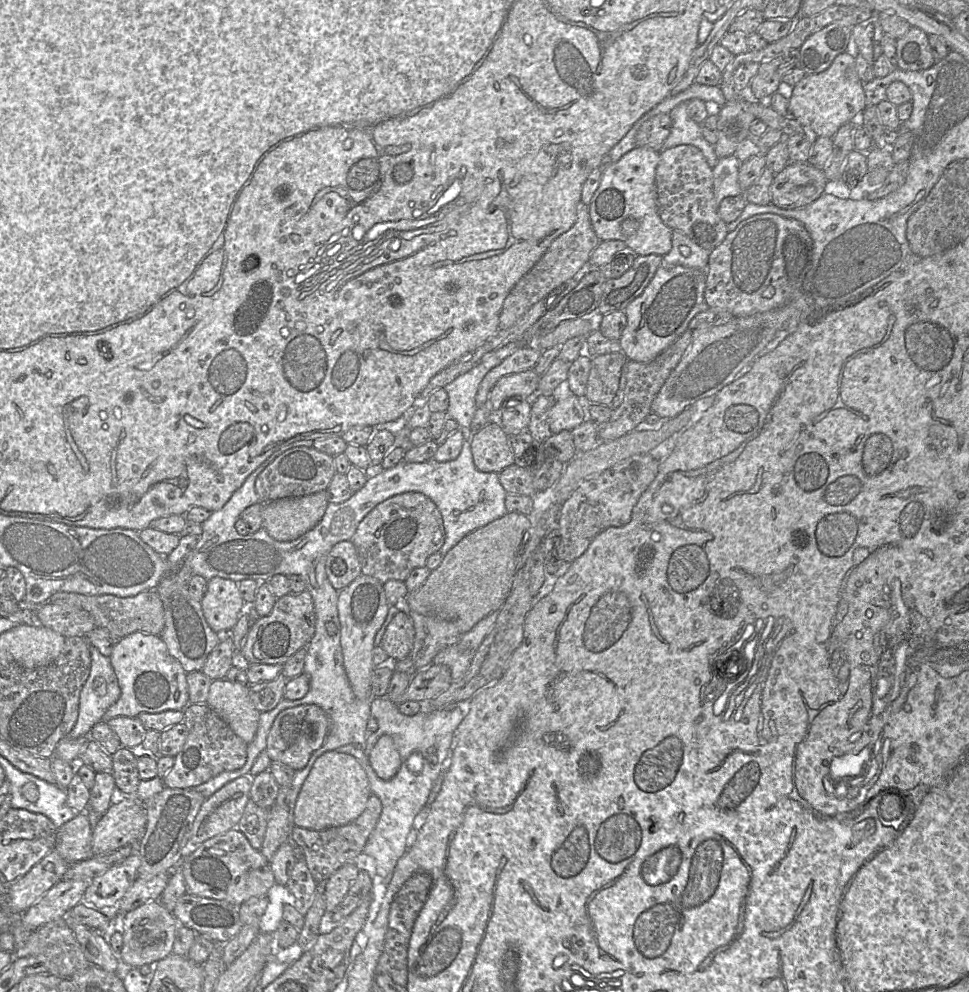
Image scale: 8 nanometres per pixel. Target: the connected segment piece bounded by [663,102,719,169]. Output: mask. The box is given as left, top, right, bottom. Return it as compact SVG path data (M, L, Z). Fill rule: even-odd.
M686 102L677 105L669 115L672 119L672 127L663 143L663 149L681 144L694 145L702 151L709 166L713 169L719 159L715 153L714 145L704 138L700 124L690 118Z

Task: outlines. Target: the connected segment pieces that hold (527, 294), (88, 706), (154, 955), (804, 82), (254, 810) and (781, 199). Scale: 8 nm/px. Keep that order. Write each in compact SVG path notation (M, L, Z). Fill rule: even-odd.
M580 201L574 225L552 241L539 261L515 284L505 298L499 316L499 329L510 328L534 304L571 279L580 269L591 268L589 265L590 255L600 241L591 223L589 205Z
M90 645L91 669L79 697L79 712L70 738L89 736L92 727L120 697L121 690L109 657Z
M159 900L149 901L119 917L119 929L123 937L120 960L124 968L139 968L143 965L155 965L159 960L172 953L175 932L178 923Z
M853 49L836 56L825 71L806 75L790 90L790 111L806 133L833 138L839 128L856 121L867 107L863 85L856 68Z
M249 799L239 822L232 828L242 832L256 850L260 850L264 840L268 812L269 809L261 808Z
M789 162L774 176L770 186L771 203L783 209L805 207L825 190L825 173L806 162Z

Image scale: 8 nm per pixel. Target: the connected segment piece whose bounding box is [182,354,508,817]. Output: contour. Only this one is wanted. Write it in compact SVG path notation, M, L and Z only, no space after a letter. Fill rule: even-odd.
M489 354L468 372L458 376L444 387L449 397L446 411L448 418L454 419L465 437L459 456L451 461L438 462L430 459L421 463L401 461L390 469L384 469L380 474L369 477L365 485L345 502L329 503L321 521L311 530L291 541L277 541L262 527L253 534L241 535L235 529L235 522L241 513L249 506L259 503L255 490L255 482L259 474L271 464L281 453L272 453L256 470L254 470L220 509L211 512L210 517L201 523L202 533L195 548L185 557L183 565L189 567L194 575L210 580L213 577L230 579L234 582L255 580L258 583L267 581L277 575L295 574L300 576L306 590L311 594L315 615L315 633L307 646L303 673L309 677L310 688L307 694L297 700L282 700L270 711L261 712L259 724L254 739L247 745L245 764L237 770L225 771L209 779L207 782L192 787L205 798L210 797L226 783L249 773L257 756L266 749L267 736L277 715L286 708L304 704L318 705L329 718L329 732L322 746L315 750L307 765L297 770L289 801L289 814L294 811L301 787L310 773L315 761L325 752L336 750L356 758L362 766L362 761L368 760L364 746L366 744L366 727L371 709L371 699L361 700L356 697L348 680L343 665L343 655L340 644L341 629L338 617L338 594L330 583L325 569L327 556L332 547L340 541L351 540L359 523L378 504L406 492L419 492L430 498L438 507L445 529L445 542L438 551L443 557L460 540L469 533L503 517L508 511L505 506L507 492L503 488L499 474L479 471L474 462L470 447L472 419L477 410L476 395L486 374L498 366L502 360Z

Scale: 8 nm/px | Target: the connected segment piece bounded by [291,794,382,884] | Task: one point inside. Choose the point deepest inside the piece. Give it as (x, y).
(325, 851)

